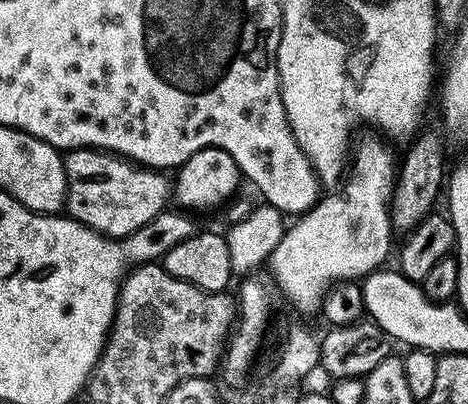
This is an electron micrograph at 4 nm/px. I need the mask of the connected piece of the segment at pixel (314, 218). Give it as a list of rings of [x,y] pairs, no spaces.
[[[376,137],[365,138],[358,146],[356,143],[352,147],[352,162],[344,179],[345,191],[342,194],[333,194],[330,198],[322,197],[310,210],[300,215],[294,221],[297,223],[284,231],[282,239],[269,256],[267,267],[272,281],[298,311],[316,311],[330,286],[336,286],[339,282],[364,279],[365,275],[388,263],[385,261],[389,258],[389,249],[392,248],[395,237],[393,222],[389,219],[389,202],[393,199],[393,188],[399,166],[395,158],[393,162],[393,154],[388,146],[390,143],[384,137]]]

